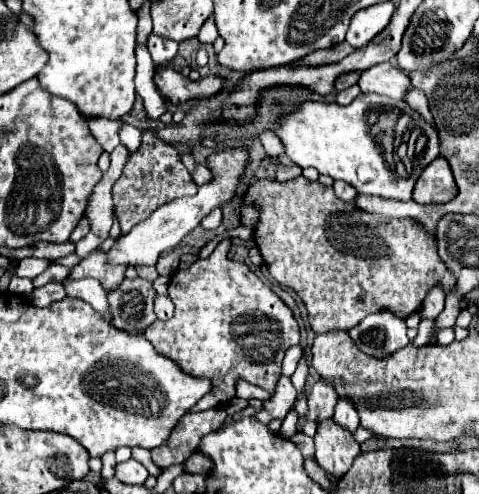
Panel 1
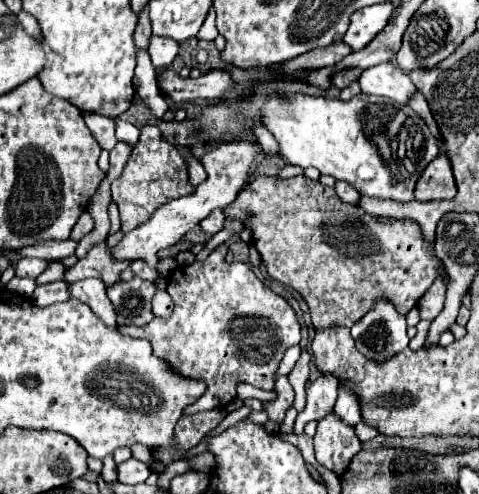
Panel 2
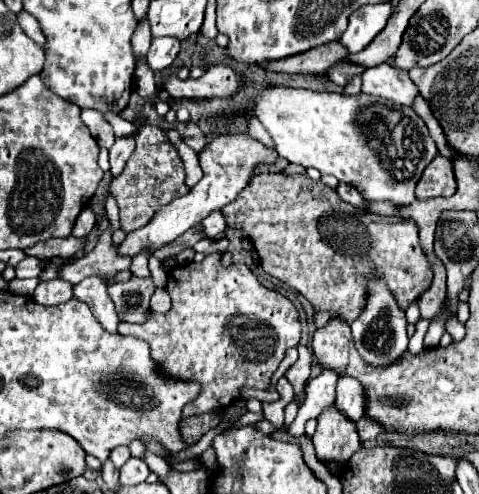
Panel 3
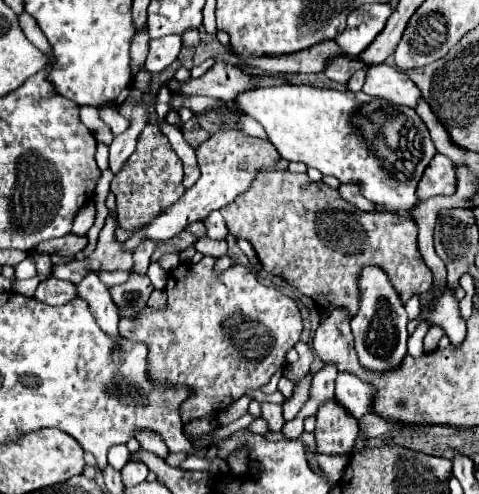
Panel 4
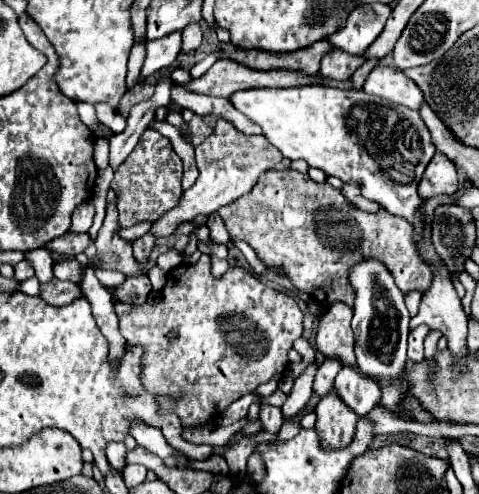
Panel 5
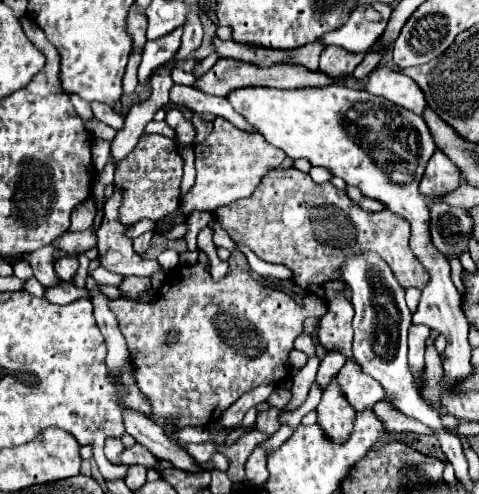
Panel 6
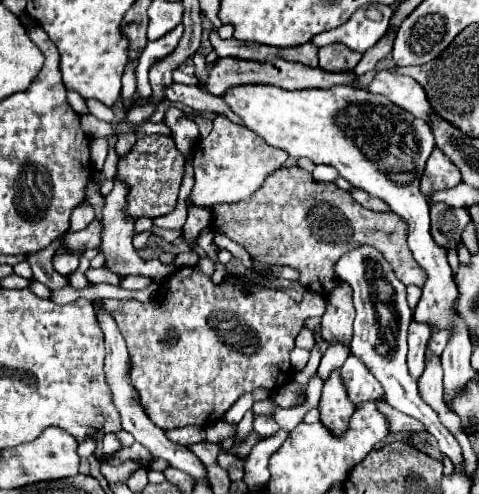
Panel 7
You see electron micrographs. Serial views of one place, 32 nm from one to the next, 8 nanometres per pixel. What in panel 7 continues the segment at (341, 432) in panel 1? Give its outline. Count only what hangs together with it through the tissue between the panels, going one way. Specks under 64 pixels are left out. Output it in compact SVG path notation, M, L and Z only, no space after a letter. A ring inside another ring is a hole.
M334 370L326 378L318 408L320 408L320 422L324 422L326 428L332 428L332 432L344 432L344 428L348 428L354 404L348 398L340 370Z

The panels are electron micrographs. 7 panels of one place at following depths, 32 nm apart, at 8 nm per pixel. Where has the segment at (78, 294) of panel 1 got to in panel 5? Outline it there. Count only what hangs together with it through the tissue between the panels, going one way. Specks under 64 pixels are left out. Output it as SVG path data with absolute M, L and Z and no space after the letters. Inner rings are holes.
M94 266L86 268L86 276L84 276L80 288L82 288L84 296L88 298L88 302L92 304L92 314L96 318L96 324L110 344L110 352L108 352L110 364L120 364L126 354L126 340L118 330L118 318L112 308L112 296L96 280L94 270Z

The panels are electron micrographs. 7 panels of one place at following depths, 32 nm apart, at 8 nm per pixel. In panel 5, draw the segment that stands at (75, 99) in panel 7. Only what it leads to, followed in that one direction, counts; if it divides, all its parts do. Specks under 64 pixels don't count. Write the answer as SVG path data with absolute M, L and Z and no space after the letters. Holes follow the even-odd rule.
M74 100L74 104L76 104L78 114L80 114L80 120L82 120L84 124L88 124L88 126L96 126L96 124L98 124L92 104L88 104L88 102L80 102L80 100Z

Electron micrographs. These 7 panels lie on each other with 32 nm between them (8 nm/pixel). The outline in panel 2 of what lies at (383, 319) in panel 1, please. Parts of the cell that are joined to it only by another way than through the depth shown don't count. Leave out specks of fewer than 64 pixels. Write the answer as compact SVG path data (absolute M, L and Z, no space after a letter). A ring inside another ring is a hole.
M384 296L352 326L356 348L372 362L388 362L408 346L406 318Z

